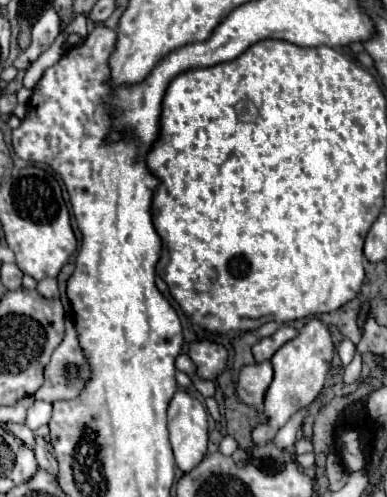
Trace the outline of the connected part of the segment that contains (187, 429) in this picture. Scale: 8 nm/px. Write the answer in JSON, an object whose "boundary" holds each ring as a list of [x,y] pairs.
{"boundary":[[[175,392],[169,402],[169,438],[181,472],[193,470],[207,454],[209,422],[205,406],[185,392]]]}

